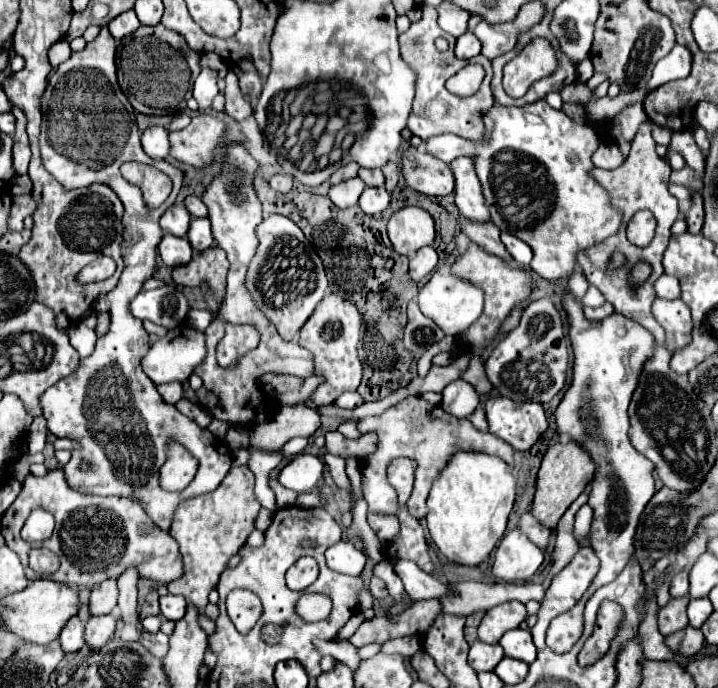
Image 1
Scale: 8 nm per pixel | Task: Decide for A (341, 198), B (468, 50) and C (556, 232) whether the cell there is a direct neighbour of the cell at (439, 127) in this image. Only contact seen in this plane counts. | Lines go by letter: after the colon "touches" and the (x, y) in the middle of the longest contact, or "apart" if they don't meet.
A: apart
B: touches (460, 58)
C: touches (465, 137)

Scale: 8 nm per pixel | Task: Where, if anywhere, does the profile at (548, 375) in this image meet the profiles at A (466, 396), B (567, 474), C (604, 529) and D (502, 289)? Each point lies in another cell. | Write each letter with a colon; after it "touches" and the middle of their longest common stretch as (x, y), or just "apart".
A: apart
B: apart
C: touches (568, 339)
D: touches (486, 376)

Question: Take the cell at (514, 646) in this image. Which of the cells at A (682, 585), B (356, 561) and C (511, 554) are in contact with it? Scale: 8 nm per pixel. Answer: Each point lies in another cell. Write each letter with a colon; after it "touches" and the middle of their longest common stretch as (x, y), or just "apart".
A: apart
B: apart
C: apart

